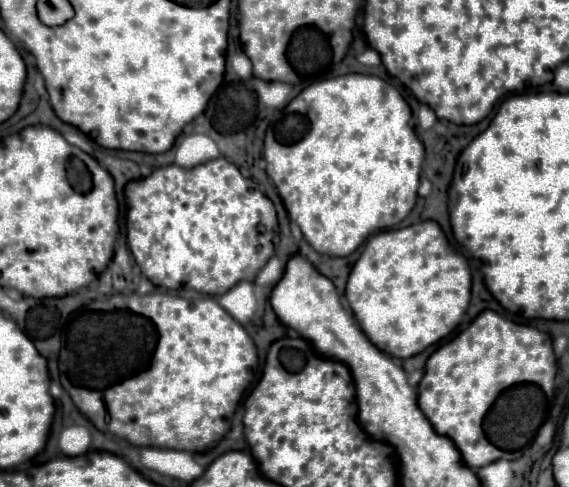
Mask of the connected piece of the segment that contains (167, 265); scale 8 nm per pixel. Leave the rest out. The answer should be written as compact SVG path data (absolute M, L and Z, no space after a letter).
M216 158L216 160L210 160L206 164L200 164L196 168L180 168L176 164L170 164L170 166L164 166L164 168L156 168L148 178L140 178L140 180L134 180L126 186L126 198L128 198L128 248L132 250L142 274L146 278L150 278L156 286L164 286L168 290L178 290L178 288L194 288L202 294L212 294L212 296L220 296L224 292L228 292L234 284L242 282L242 280L248 280L252 282L256 278L256 274L264 268L264 264L270 260L270 256L274 256L274 234L276 234L276 208L272 204L272 200L258 190L256 182L250 180L250 178L244 178L240 174L240 170L228 162L226 158Z

